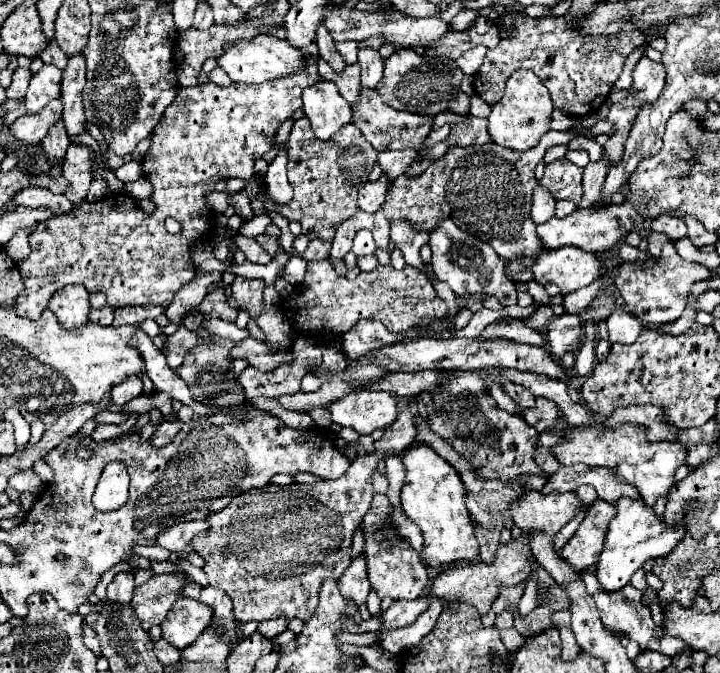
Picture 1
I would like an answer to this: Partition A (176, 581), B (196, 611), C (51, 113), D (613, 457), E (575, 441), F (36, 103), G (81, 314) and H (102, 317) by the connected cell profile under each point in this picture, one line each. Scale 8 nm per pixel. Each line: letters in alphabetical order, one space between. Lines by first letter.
A
B
C
D E
F
G
H

